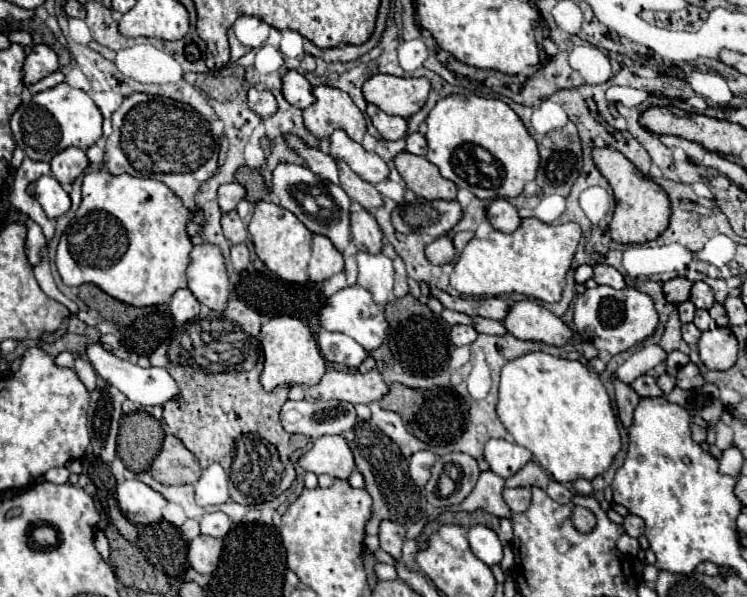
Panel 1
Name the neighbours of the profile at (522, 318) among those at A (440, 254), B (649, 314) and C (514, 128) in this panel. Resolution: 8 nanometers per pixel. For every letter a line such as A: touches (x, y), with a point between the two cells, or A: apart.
A: apart
B: touches (573, 330)
C: apart

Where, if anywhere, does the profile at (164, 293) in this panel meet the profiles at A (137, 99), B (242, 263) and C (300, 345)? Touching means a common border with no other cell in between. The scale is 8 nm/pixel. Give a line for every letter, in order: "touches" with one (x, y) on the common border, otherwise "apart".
A: touches (160, 182)
B: apart
C: apart

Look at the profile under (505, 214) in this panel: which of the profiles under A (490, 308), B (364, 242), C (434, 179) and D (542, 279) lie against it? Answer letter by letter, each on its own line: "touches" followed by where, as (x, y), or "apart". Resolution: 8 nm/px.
A: apart
B: apart
C: apart
D: touches (509, 232)

